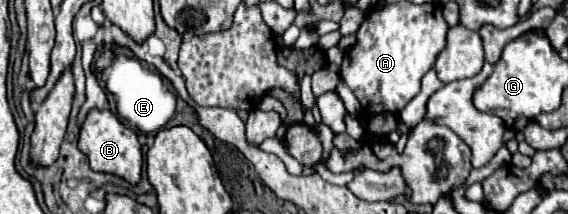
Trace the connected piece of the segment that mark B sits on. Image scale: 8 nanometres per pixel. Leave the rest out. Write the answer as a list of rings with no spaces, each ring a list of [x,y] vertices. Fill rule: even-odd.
[[[91,109],[87,113],[79,133],[79,149],[87,155],[93,171],[113,173],[129,181],[131,185],[135,185],[141,177],[143,155],[141,155],[141,145],[137,141],[137,133],[125,123],[121,123],[109,109]]]

